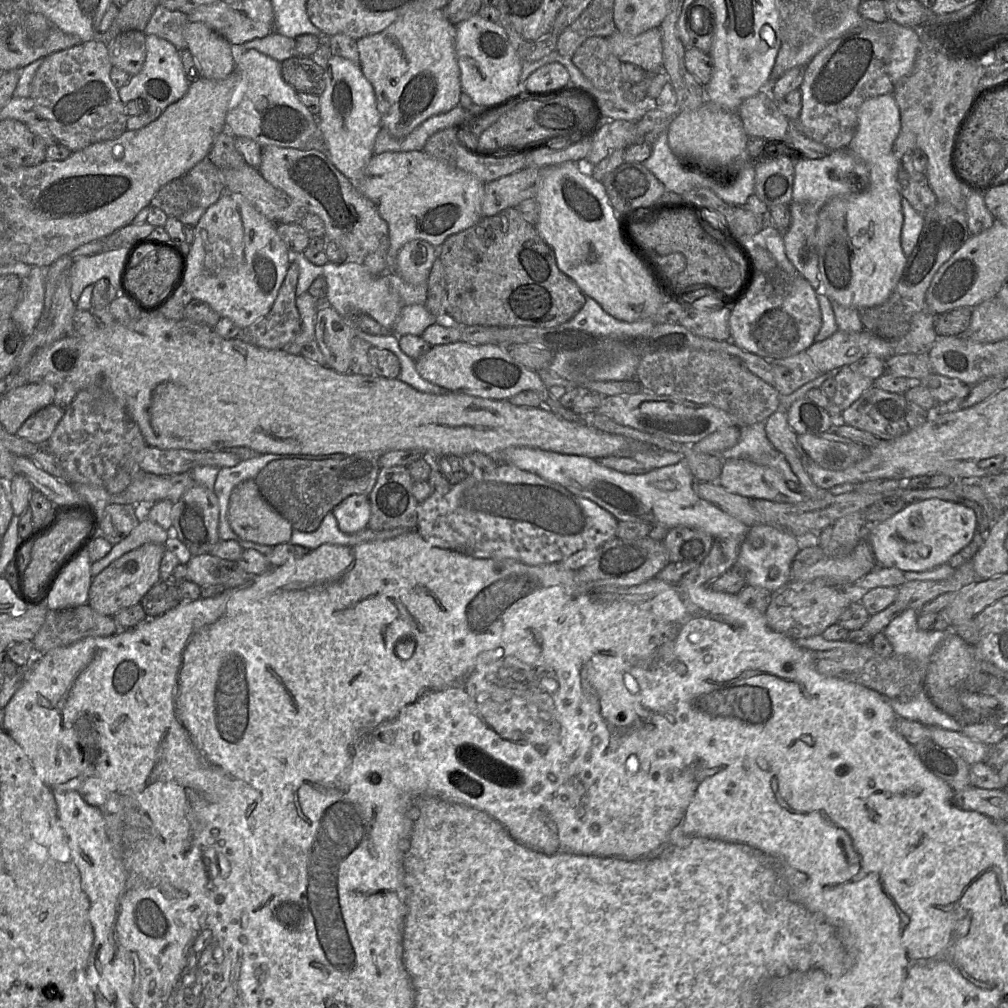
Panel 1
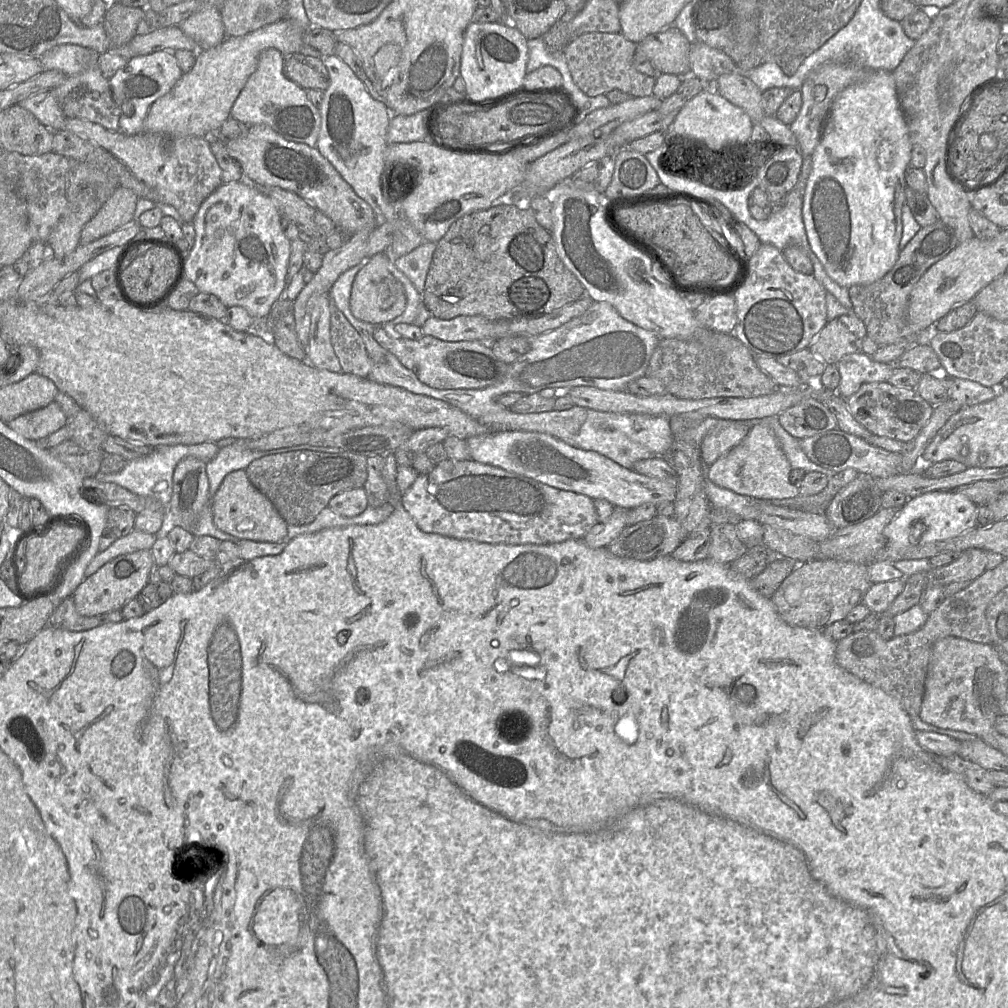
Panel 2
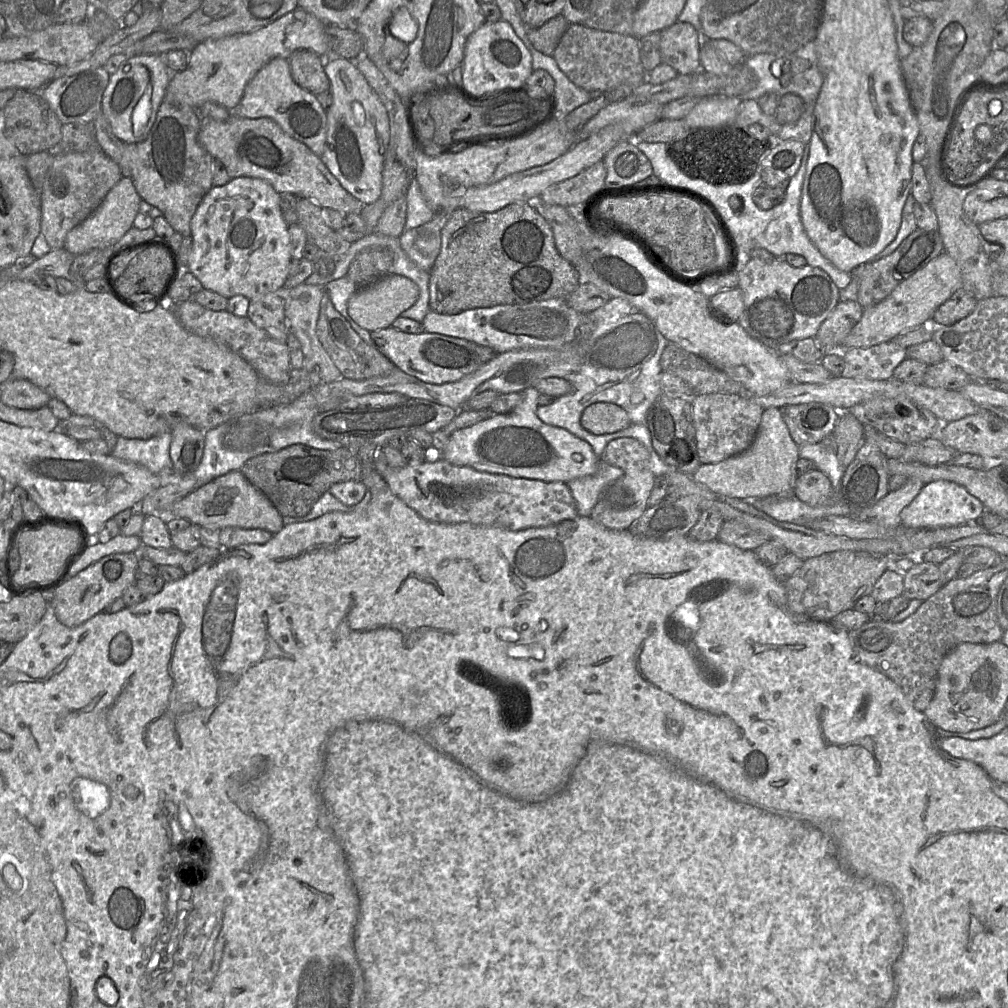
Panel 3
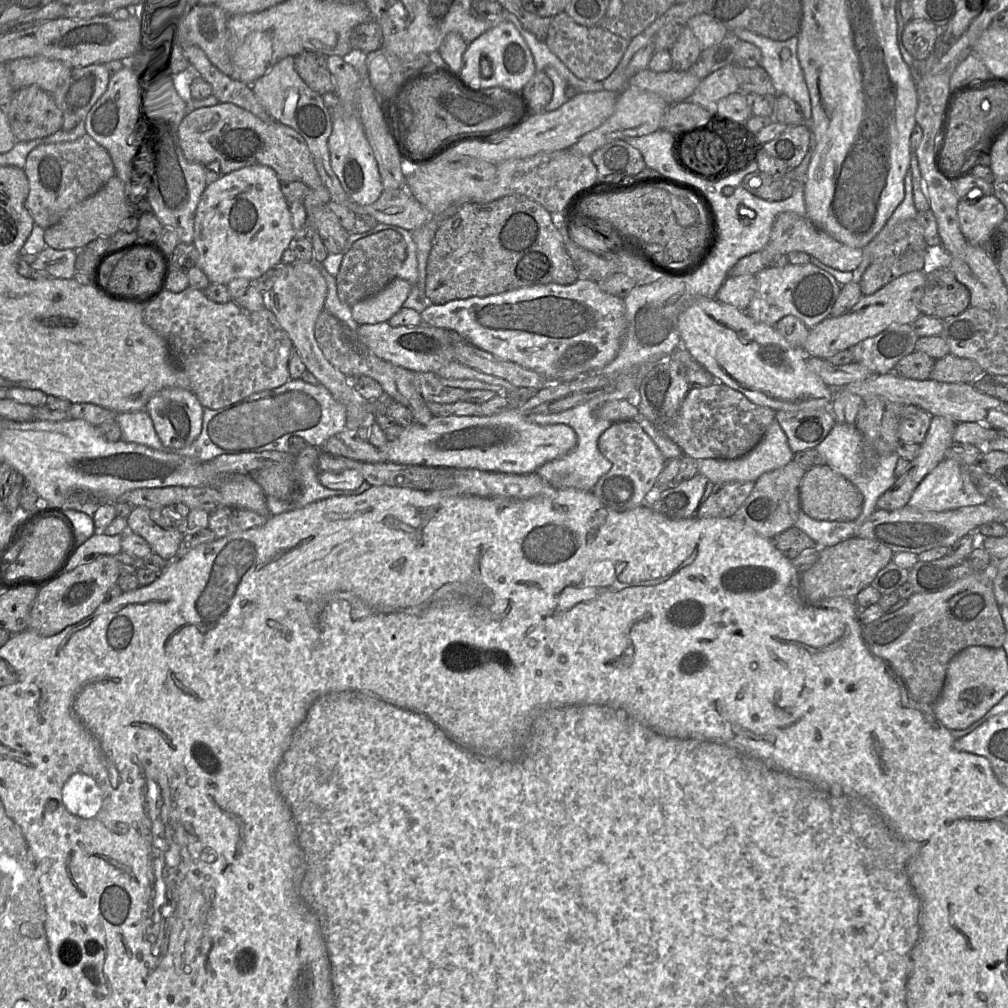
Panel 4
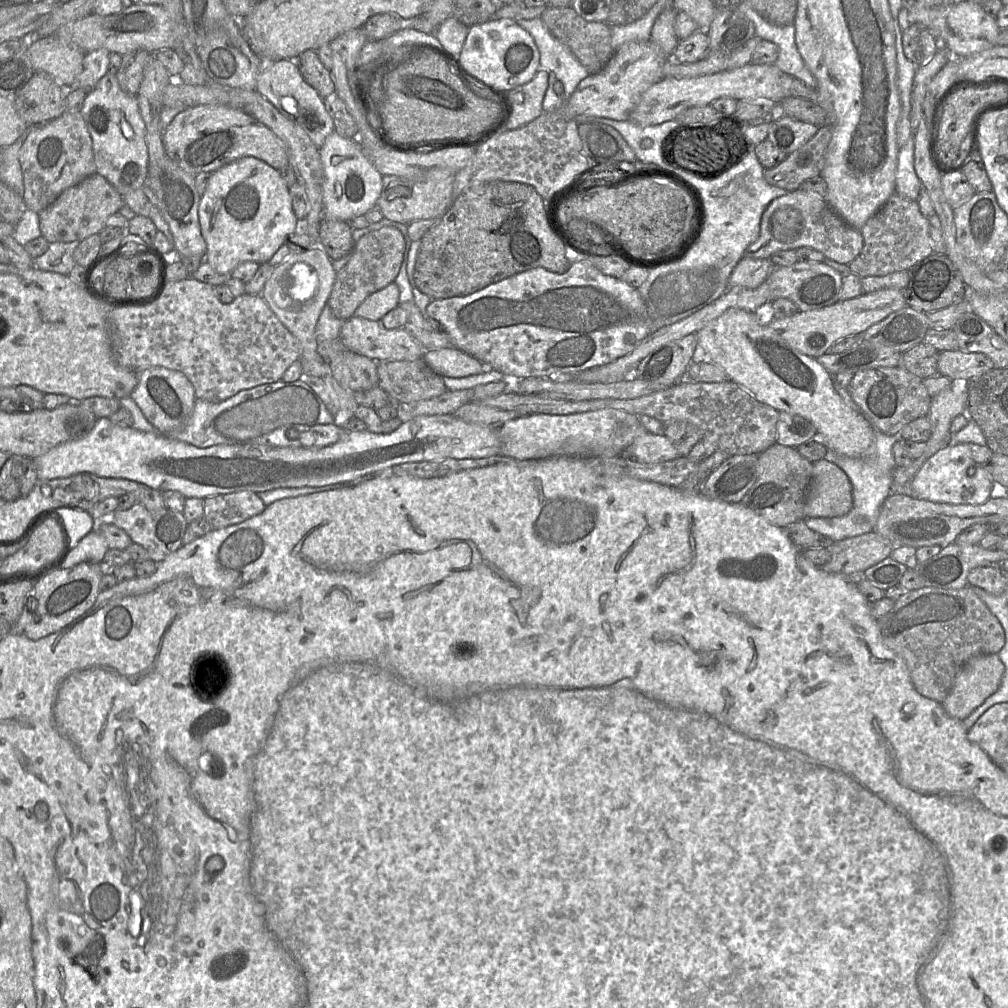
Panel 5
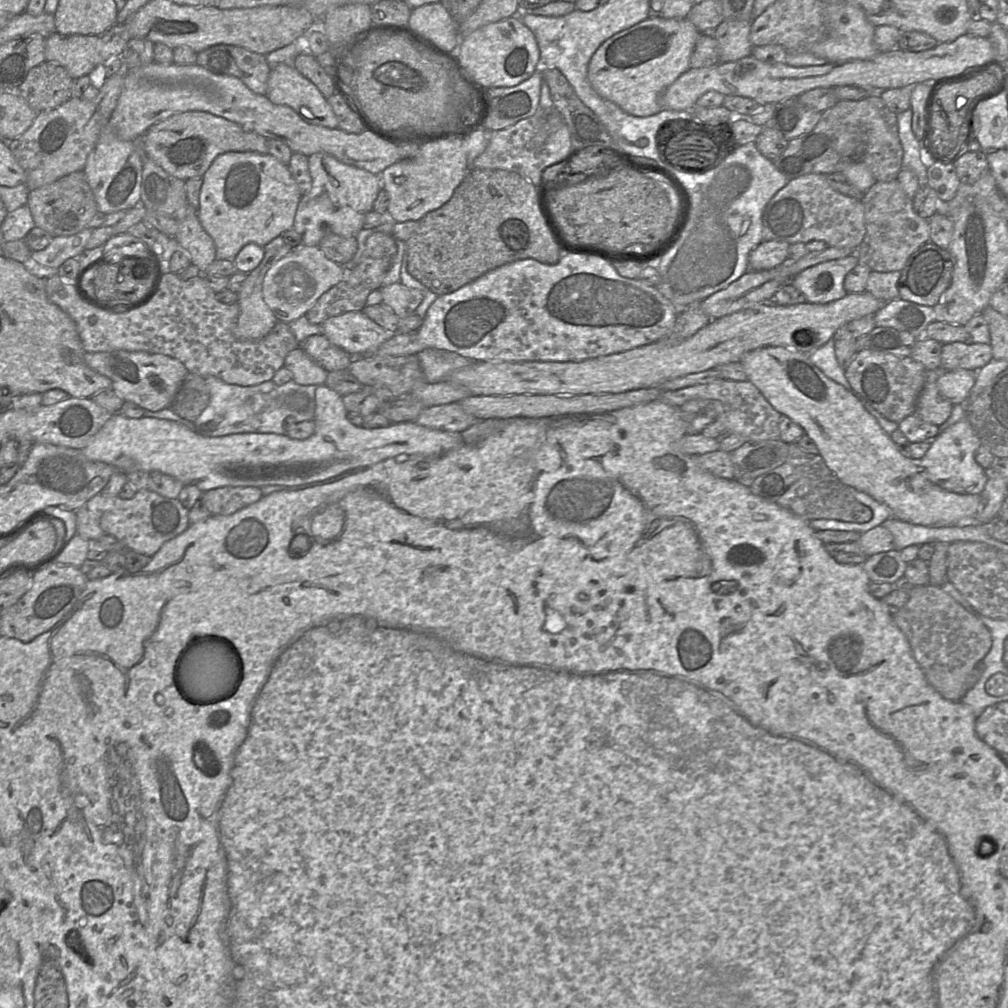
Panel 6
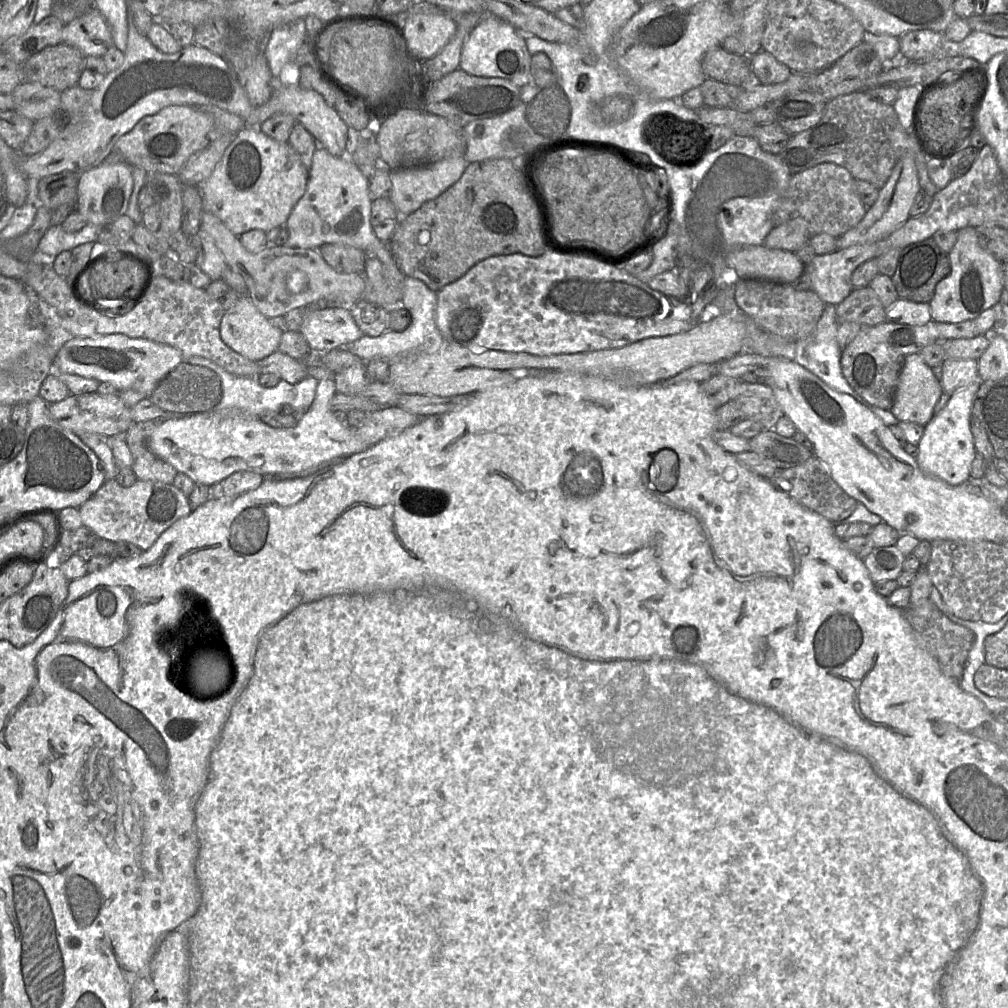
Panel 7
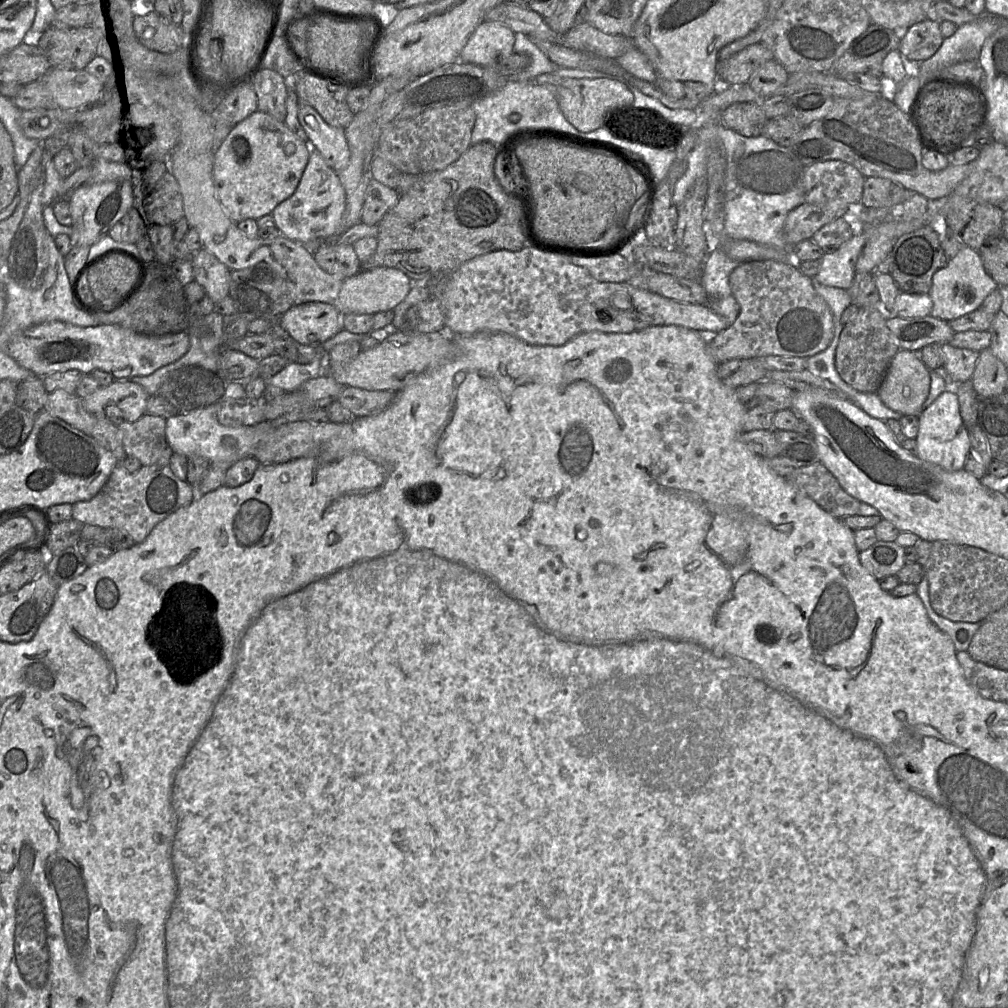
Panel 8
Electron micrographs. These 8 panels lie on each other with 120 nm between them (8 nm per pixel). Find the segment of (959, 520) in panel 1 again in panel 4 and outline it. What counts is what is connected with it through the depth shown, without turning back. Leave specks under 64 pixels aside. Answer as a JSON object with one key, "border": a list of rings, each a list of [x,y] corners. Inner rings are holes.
{"border":[[[944,458],[915,489],[908,505],[920,510],[944,512],[985,502],[985,497],[971,480],[970,468]]]}

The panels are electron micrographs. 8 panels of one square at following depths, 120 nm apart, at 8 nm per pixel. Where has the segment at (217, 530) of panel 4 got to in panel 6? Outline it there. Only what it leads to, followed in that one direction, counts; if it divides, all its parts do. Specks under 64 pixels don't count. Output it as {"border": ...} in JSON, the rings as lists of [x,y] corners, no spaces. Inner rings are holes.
{"border":[[[221,487],[204,492],[203,503],[211,516],[228,516],[258,502],[262,498],[258,487]]]}

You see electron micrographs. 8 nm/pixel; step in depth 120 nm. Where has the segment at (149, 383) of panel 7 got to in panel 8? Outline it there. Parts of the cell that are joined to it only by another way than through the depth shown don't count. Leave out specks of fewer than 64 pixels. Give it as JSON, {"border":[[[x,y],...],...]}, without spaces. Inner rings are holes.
{"border":[[[51,321],[30,327],[14,335],[8,343],[8,354],[20,366],[39,376],[67,370],[78,370],[83,374],[101,370],[110,374],[114,380],[126,381],[135,376],[148,376],[159,368],[177,361],[188,351],[189,347],[190,334],[187,330],[153,336],[136,333],[120,325],[99,324],[94,327],[80,327],[61,321]]]}

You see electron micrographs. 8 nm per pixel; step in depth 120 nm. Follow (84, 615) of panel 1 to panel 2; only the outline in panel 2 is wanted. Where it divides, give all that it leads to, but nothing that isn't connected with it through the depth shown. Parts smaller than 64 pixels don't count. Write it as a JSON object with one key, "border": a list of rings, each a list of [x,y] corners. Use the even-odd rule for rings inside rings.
{"border":[[[68,597],[55,608],[46,627],[82,632],[106,623],[119,623],[123,620],[121,610],[108,612],[94,617],[81,616],[76,611],[73,598]]]}

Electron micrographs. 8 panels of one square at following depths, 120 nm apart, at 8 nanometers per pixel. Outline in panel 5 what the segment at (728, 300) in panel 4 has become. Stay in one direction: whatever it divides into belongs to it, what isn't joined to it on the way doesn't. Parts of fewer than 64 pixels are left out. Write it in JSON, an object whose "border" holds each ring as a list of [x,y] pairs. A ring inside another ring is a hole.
{"border":[[[742,257],[730,275],[729,288],[757,288],[766,281],[775,267],[778,266],[775,266],[770,258],[755,259]]]}

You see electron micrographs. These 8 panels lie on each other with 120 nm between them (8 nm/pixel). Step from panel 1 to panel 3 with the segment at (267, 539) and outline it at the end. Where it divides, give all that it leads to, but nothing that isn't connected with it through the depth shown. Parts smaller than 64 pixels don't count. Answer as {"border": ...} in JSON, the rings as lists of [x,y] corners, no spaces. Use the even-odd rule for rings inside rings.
{"border":[[[230,471],[192,491],[175,502],[169,513],[172,513],[174,517],[187,519],[191,524],[210,530],[237,527],[261,529],[274,535],[284,527],[282,516],[273,503],[240,471]]]}

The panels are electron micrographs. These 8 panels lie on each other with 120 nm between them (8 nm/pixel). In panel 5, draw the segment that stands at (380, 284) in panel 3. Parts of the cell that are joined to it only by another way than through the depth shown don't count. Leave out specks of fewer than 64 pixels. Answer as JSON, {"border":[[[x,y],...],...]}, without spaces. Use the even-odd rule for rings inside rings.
{"border":[[[390,283],[379,291],[369,295],[356,309],[354,316],[379,321],[390,310],[399,305],[399,287]]]}

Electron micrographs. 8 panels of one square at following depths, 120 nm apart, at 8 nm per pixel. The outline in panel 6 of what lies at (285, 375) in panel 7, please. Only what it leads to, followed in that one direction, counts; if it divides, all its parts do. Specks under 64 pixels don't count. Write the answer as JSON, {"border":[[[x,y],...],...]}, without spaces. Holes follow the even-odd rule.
{"border":[[[300,347],[290,351],[285,358],[284,367],[293,374],[292,380],[300,385],[325,384],[328,372]]]}

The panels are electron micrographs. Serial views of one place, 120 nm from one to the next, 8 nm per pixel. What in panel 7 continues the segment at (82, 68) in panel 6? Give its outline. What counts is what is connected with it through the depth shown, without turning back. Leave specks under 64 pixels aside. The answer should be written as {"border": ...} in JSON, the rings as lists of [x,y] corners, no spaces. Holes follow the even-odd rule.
{"border":[[[94,7],[64,26],[61,42],[78,49],[85,58],[103,57],[114,47],[109,26]]]}

